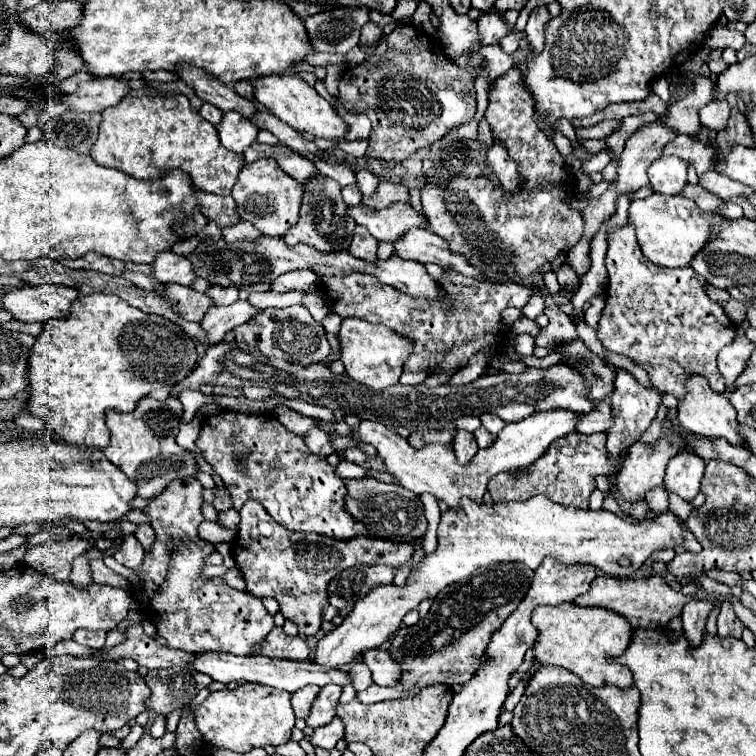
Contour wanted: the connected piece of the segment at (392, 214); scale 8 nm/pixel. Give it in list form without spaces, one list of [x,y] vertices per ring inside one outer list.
[[[394,203],[386,209],[358,205],[348,207],[348,215],[352,215],[358,225],[366,227],[378,241],[396,241],[412,227],[426,227],[426,217],[414,211],[410,203]]]

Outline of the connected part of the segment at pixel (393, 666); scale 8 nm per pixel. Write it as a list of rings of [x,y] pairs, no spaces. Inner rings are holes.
[[[372,649],[362,655],[362,661],[372,673],[372,681],[384,687],[392,687],[400,679],[400,667],[398,663],[384,651],[384,649]]]

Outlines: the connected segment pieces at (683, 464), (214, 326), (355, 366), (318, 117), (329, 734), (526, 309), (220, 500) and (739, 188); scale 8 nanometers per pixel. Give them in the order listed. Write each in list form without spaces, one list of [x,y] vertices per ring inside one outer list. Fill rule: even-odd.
[[[690,451],[672,457],[666,467],[664,487],[680,495],[684,501],[694,499],[700,493],[700,479],[704,475],[704,465],[706,465],[704,459],[700,459],[696,453]]]
[[[236,301],[228,307],[212,307],[212,311],[208,311],[208,315],[204,315],[204,319],[200,321],[200,327],[206,331],[210,339],[206,345],[220,343],[226,331],[232,331],[234,327],[248,321],[256,313],[258,309],[254,309],[248,301]]]
[[[344,319],[340,337],[342,337],[342,363],[346,367],[346,373],[354,381],[374,389],[386,389],[390,385],[396,385],[400,379],[404,361],[414,351],[414,345],[410,339],[396,335],[392,329],[384,325],[374,325],[362,319]]]
[[[284,73],[284,75],[256,77],[252,81],[252,87],[254,87],[254,97],[256,97],[258,103],[262,103],[274,117],[278,117],[280,121],[288,123],[290,127],[294,127],[300,133],[310,133],[314,137],[336,139],[336,137],[342,137],[348,131],[348,125],[332,109],[332,105],[324,97],[320,97],[314,91],[314,87],[310,87],[306,81],[302,81],[296,75]]]
[[[334,717],[332,723],[316,727],[314,735],[312,735],[312,745],[314,747],[322,747],[322,749],[334,749],[336,743],[344,737],[344,723],[340,717]]]
[[[532,285],[532,295],[530,295],[528,303],[526,303],[520,311],[522,311],[528,319],[536,319],[536,317],[544,311],[544,297],[546,297],[546,295],[548,295],[548,293],[546,293],[544,289]]]
[[[216,483],[216,485],[214,485],[214,489],[212,489],[212,493],[214,493],[212,507],[214,507],[216,511],[226,511],[226,509],[230,509],[230,507],[232,507],[230,495],[228,495],[228,491],[226,491],[226,487],[224,487],[222,483]]]
[[[706,171],[704,175],[698,177],[698,185],[704,187],[706,191],[712,191],[714,195],[720,195],[722,199],[730,197],[740,197],[740,195],[752,195],[754,191],[742,183],[736,183],[724,175],[718,175],[716,171]]]

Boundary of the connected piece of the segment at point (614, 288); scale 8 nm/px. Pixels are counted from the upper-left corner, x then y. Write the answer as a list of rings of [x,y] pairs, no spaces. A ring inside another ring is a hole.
[[[624,225],[610,235],[606,267],[608,267],[608,295],[596,331],[602,345],[614,353],[626,355],[636,365],[640,365],[650,375],[652,385],[662,393],[672,393],[674,397],[680,399],[686,391],[684,379],[690,371],[696,371],[698,375],[706,377],[716,393],[724,393],[726,385],[716,367],[716,357],[724,345],[734,341],[736,327],[726,317],[724,309],[706,295],[704,291],[706,279],[698,275],[692,267],[664,269],[656,267],[654,263],[648,263],[648,259],[644,259],[640,251],[632,225]]]

